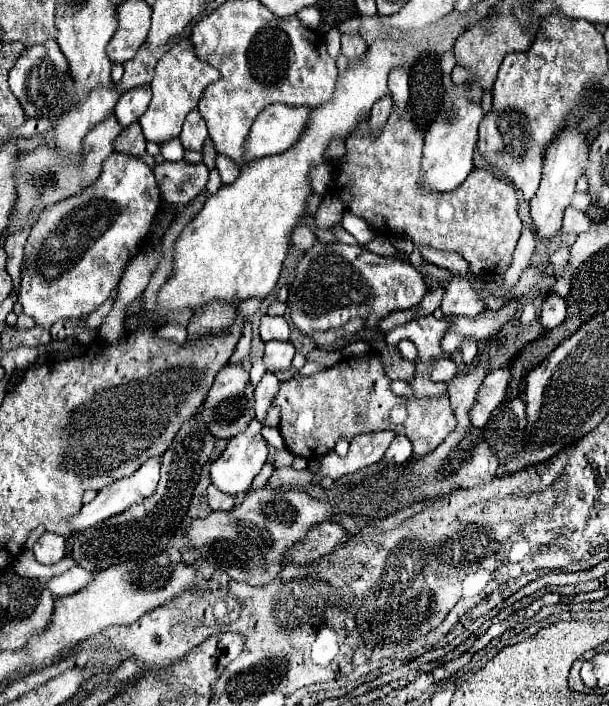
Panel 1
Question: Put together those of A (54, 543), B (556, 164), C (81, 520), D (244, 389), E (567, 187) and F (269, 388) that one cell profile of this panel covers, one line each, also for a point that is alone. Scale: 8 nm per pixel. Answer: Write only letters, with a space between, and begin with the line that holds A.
A
B E
C
D
F

